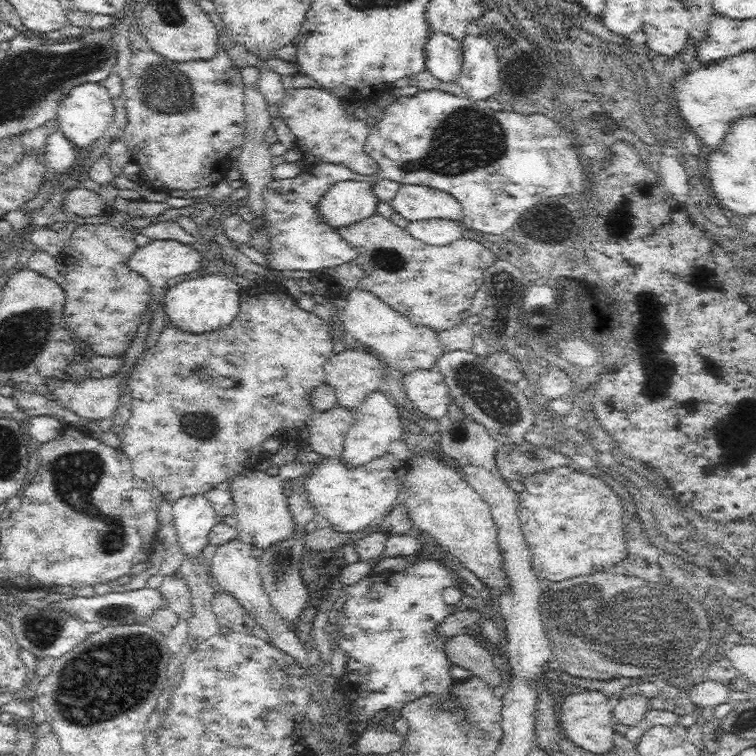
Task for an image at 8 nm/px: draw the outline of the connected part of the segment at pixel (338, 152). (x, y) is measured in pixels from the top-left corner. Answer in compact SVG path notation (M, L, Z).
M290 86L278 102L280 118L296 137L296 148L312 154L320 162L342 164L356 175L373 176L378 163L370 158L363 147L367 142L371 121L360 120L346 112L346 103L320 87L294 88Z

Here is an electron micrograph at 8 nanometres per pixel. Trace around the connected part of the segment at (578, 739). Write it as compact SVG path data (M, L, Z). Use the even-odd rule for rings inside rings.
M589 690L565 696L559 714L560 727L578 745L579 750L600 755L612 748L615 721L613 711L608 707L608 697L601 691Z

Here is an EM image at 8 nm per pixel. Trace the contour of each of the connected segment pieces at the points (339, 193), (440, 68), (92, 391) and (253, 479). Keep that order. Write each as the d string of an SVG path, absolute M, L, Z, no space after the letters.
M356 180L332 185L317 204L319 221L337 230L370 218L380 202L372 192L372 185Z
M443 32L431 33L424 45L425 70L442 82L454 82L461 73L462 41Z
M147 313L141 320L140 326L137 328L136 336L132 339L129 349L123 354L124 363L110 377L86 378L84 380L69 377L63 377L61 379L48 378L47 381L42 383L41 388L56 395L56 400L60 405L74 411L78 416L92 420L102 420L103 418L108 418L108 416L113 416L116 408L120 406L120 401L122 401L124 394L122 390L124 376L133 368L137 358L142 354L142 351L145 350L150 320L151 316Z
M254 467L236 474L229 482L237 517L236 528L257 549L276 547L278 542L294 533L294 517L290 513L287 496L284 495L283 483L279 475L273 476Z

